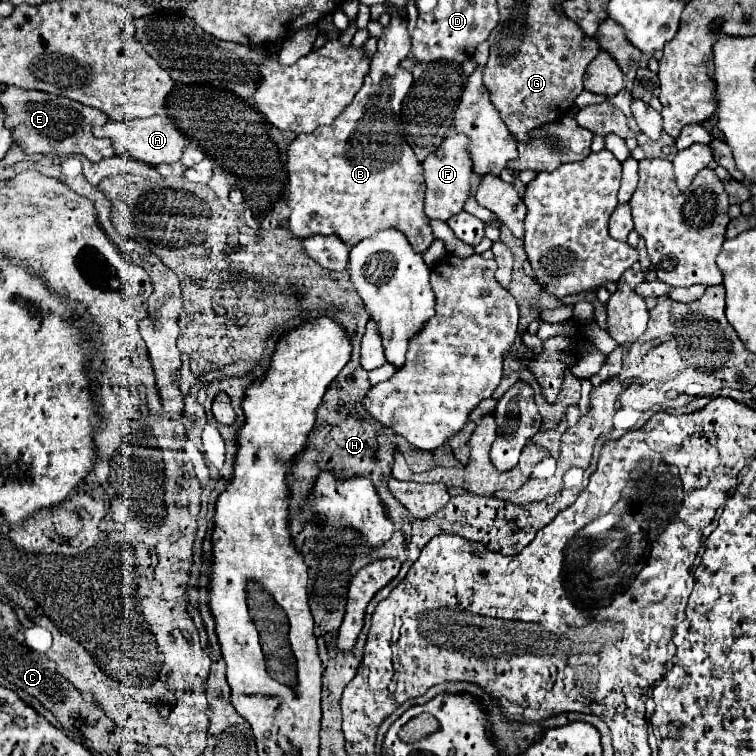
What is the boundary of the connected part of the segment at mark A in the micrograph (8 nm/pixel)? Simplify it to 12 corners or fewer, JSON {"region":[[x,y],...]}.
{"region":[[166,116],[108,122],[94,136],[150,166],[180,160],[188,140]]}

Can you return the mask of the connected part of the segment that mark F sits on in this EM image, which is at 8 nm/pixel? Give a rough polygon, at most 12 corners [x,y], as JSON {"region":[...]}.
{"region":[[466,136],[424,162],[426,216],[448,222],[470,196]]}

